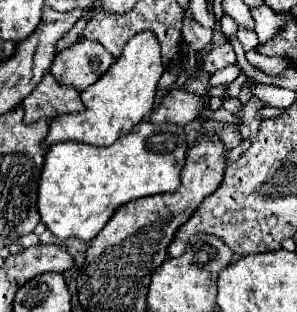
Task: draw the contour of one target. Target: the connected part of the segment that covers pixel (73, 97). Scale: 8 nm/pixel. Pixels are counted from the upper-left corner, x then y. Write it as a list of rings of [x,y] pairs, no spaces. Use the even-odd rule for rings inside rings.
[[[46,72],[36,90],[28,94],[22,102],[24,108],[24,124],[32,124],[38,118],[46,118],[48,122],[54,120],[56,116],[70,114],[82,110],[82,102],[78,92],[72,86],[60,86],[56,78]]]

